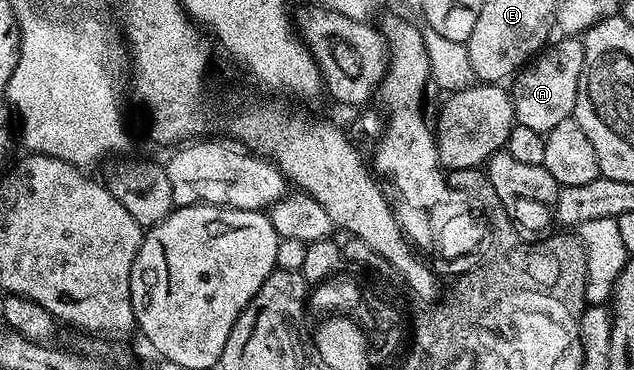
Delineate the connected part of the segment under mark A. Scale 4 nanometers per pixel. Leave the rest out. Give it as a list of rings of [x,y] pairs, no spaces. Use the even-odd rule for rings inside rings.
[[[565,36],[560,40],[562,42],[554,41],[546,45],[511,82],[511,101],[516,125],[535,128],[535,132],[543,135],[555,128],[555,124],[572,115],[583,68],[584,41],[577,36]]]

